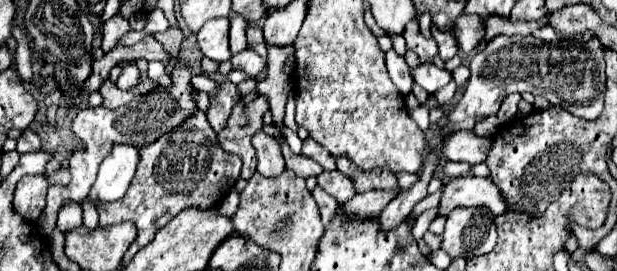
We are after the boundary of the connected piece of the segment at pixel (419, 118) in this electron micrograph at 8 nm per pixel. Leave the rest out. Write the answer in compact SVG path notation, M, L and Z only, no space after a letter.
M429 95L424 105L420 105L410 112L411 118L423 132L426 132L430 126L429 113L435 107L437 107L436 99L434 95Z

